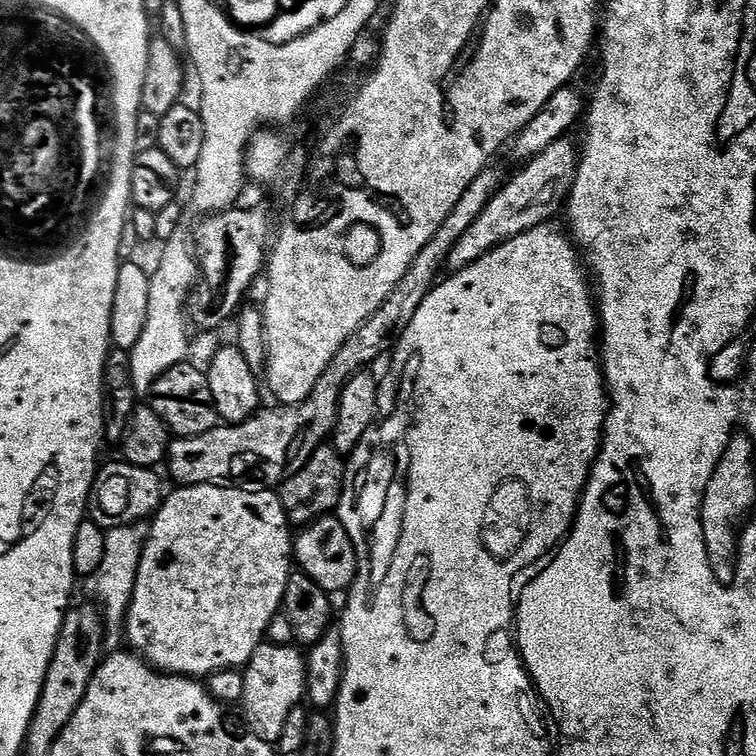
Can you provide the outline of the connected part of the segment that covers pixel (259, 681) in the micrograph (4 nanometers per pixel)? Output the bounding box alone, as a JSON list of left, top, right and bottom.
[242,642,308,742]

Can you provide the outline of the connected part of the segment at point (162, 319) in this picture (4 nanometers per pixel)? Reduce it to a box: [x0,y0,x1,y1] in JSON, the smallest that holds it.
[130,238,198,398]

